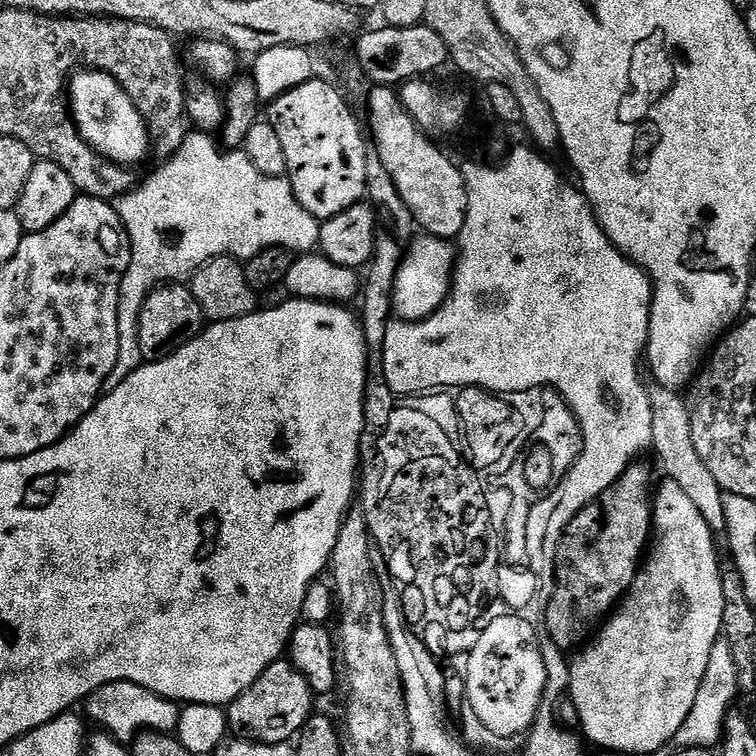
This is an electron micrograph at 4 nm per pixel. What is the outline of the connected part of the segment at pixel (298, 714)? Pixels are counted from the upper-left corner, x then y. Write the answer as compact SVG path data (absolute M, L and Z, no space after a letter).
M281 658L275 660L238 699L227 705L227 727L237 737L245 740L256 740L259 744L286 744L299 733L308 718L313 715L312 700L314 693L307 678L295 668L290 659Z

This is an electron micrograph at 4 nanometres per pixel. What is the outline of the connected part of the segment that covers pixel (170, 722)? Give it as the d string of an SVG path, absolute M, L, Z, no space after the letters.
M110 682L98 690L94 690L87 698L88 716L113 739L128 746L142 732L175 733L178 726L181 705L175 700L167 700L164 696L146 690L146 686L138 686L134 682Z

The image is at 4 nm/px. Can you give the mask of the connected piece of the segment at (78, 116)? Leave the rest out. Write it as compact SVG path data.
M95 70L77 71L70 80L70 111L85 142L108 160L133 166L150 152L148 124L144 115L110 74Z

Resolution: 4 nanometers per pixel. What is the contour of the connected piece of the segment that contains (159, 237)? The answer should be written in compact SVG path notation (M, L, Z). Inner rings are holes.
M204 130L189 131L180 149L167 157L153 176L146 177L141 184L139 181L132 191L125 192L115 201L114 207L128 235L128 245L132 247L132 257L120 287L118 362L110 378L106 378L105 393L122 386L122 382L126 382L126 378L145 363L138 342L138 326L142 306L155 288L169 282L187 281L203 264L219 256L231 256L247 262L251 256L267 248L282 247L293 254L308 254L320 243L321 221L301 206L287 178L262 174L242 150L222 150L221 145L208 136L211 135Z

